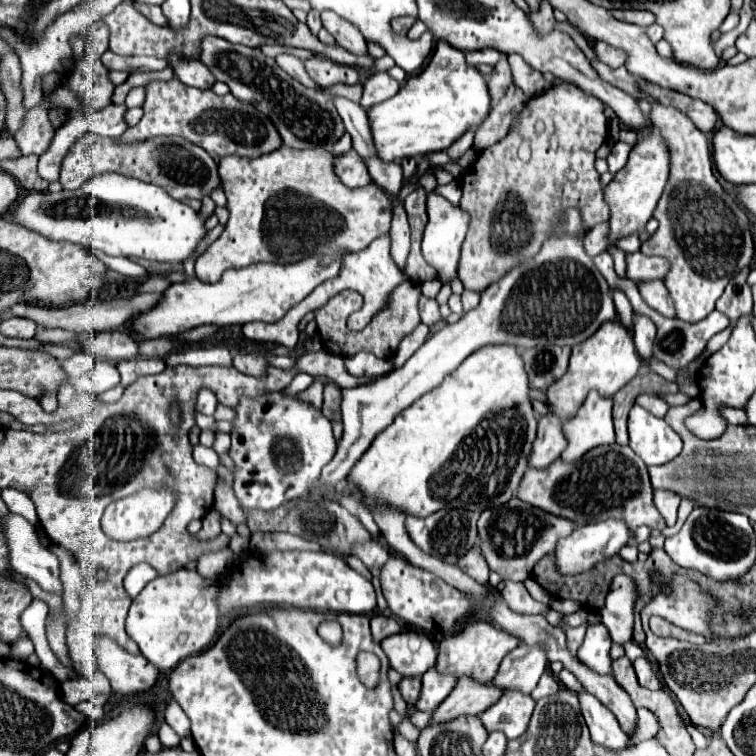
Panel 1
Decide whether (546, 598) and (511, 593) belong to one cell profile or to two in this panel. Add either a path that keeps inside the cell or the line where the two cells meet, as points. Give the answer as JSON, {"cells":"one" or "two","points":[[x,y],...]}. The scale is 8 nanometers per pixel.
{"cells":"two","points":[[522,582],[534,600],[549,606]]}

